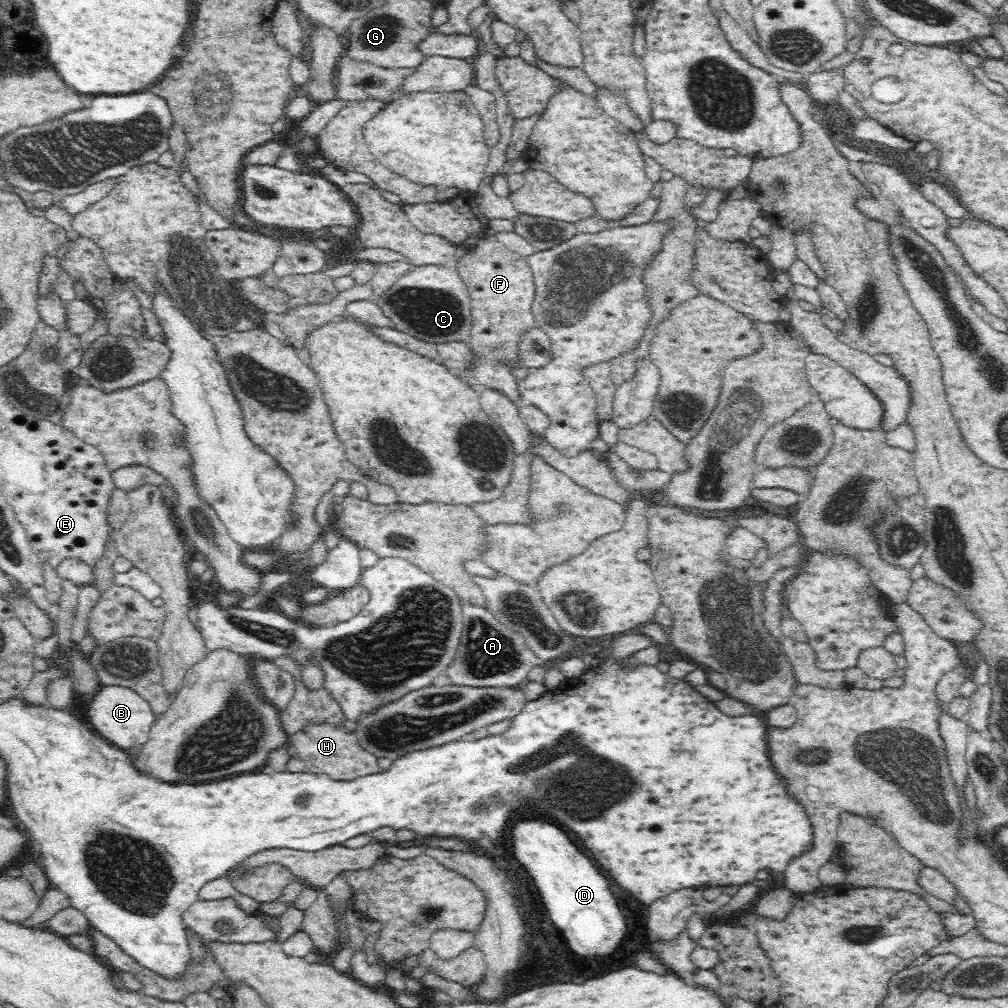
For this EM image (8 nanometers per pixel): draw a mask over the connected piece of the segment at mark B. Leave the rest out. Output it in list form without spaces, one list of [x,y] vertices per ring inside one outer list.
[[[101,685],[86,706],[86,718],[92,728],[106,742],[120,747],[136,748],[147,741],[150,726],[155,719],[151,705],[148,704],[136,691],[122,685]]]

